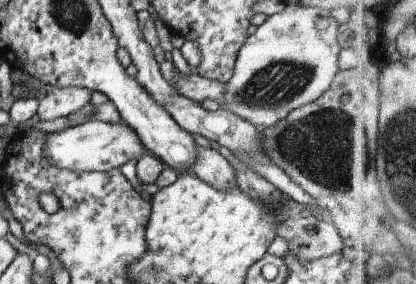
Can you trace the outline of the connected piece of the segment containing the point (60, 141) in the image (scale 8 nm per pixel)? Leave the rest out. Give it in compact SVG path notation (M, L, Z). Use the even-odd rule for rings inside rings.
M93 119L48 135L46 148L48 159L59 168L72 171L110 171L120 168L130 160L138 161L147 154L136 130L122 119L117 123Z

